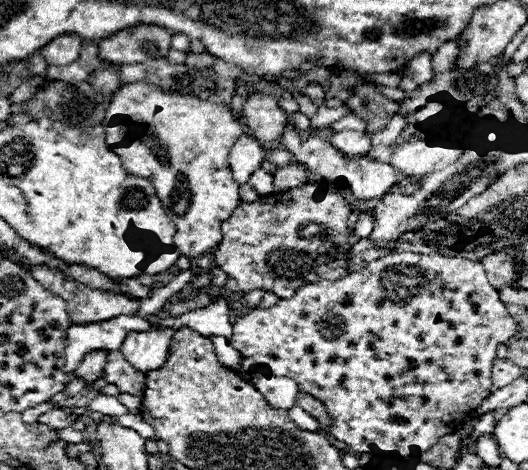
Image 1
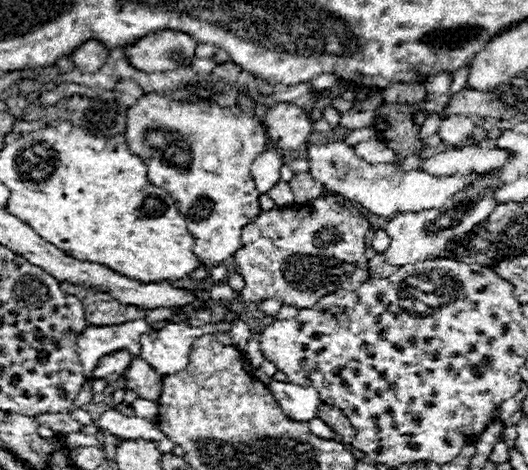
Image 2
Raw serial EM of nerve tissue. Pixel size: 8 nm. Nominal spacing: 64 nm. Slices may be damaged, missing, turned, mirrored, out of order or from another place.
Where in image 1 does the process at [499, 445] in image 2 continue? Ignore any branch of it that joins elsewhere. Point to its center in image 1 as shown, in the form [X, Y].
[487, 447]

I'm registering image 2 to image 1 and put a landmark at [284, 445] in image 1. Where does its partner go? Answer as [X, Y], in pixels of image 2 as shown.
[301, 455]

